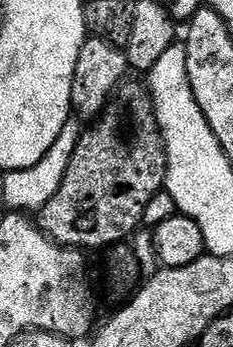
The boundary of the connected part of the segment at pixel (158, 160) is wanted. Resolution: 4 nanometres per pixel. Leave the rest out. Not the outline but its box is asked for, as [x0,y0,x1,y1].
[36,80,165,251]

